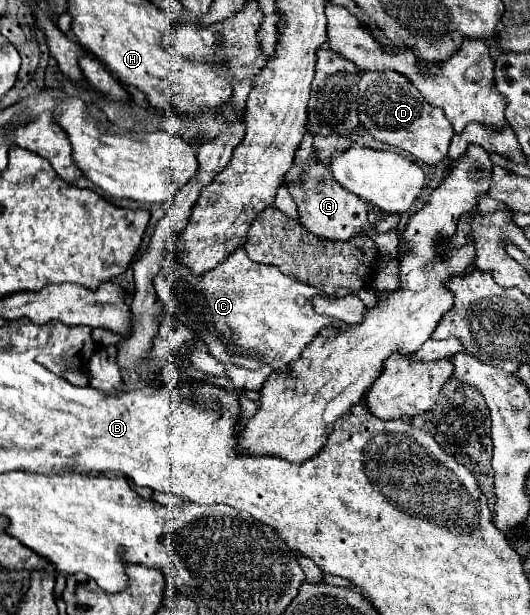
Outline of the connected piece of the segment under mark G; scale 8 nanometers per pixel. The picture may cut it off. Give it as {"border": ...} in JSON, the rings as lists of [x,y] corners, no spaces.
{"border":[[[307,132],[303,142],[297,148],[295,154],[295,164],[291,170],[285,174],[285,186],[287,187],[297,208],[301,214],[303,226],[321,238],[327,240],[353,240],[359,234],[369,232],[369,218],[367,218],[367,202],[361,200],[359,196],[347,192],[341,184],[335,182],[331,172],[325,166],[319,166],[317,154],[313,148],[313,136]]]}

